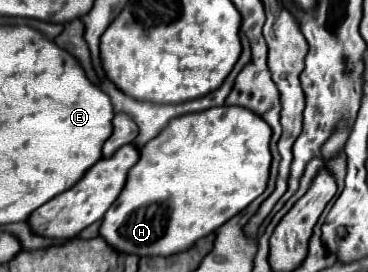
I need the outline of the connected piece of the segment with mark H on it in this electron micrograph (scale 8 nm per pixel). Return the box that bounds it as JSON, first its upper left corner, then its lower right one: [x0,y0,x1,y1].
[101,106,271,256]

